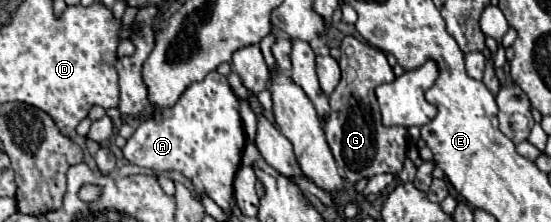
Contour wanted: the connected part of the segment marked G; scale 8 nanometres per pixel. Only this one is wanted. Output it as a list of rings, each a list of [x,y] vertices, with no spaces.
[[[346,36],[340,44],[340,50],[342,80],[330,94],[330,116],[328,120],[324,120],[326,140],[336,158],[338,170],[352,184],[360,182],[362,178],[372,178],[376,174],[398,174],[406,160],[408,132],[404,126],[382,126],[374,94],[376,86],[394,80],[394,72],[386,60],[386,54],[362,40],[356,40],[354,36]]]

